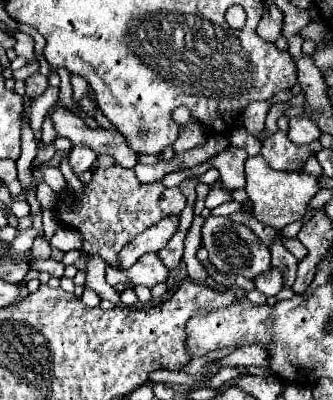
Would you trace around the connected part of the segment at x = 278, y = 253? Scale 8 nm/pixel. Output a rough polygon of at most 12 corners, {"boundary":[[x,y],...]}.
{"boundary":[[280,238],[270,242],[272,264],[284,270],[284,286],[294,284],[296,258]]}

